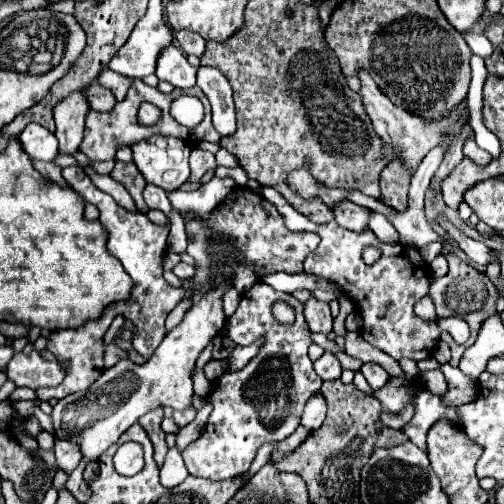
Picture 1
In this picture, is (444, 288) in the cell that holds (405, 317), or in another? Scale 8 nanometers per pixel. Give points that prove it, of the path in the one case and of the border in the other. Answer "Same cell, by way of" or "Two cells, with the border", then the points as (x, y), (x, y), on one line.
Two cells, with the border (428, 295), (432, 278)

